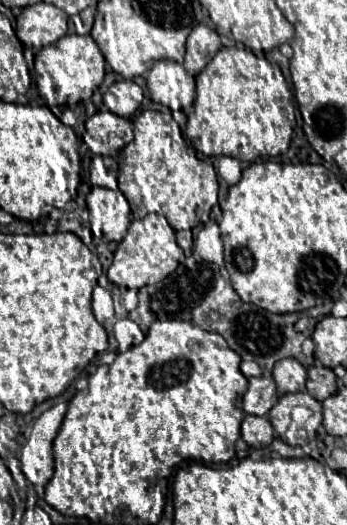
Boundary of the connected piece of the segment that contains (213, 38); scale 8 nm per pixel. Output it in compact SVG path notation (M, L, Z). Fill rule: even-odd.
M197 25L187 37L187 53L183 63L187 73L191 75L201 73L201 69L215 57L219 47L221 47L221 39L217 31L207 25Z

